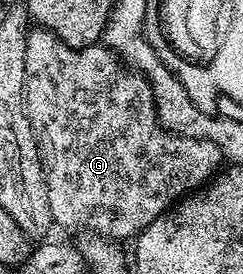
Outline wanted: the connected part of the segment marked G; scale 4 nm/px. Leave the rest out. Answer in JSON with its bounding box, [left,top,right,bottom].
[24,30,223,241]

